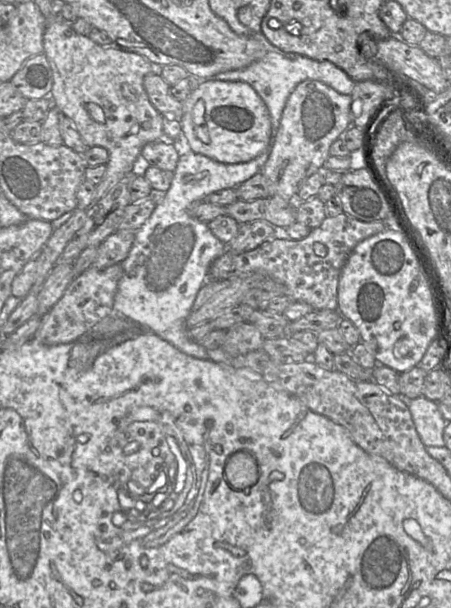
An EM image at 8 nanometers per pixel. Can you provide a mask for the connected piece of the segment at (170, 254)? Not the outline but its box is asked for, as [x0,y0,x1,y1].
[113,146,271,359]

